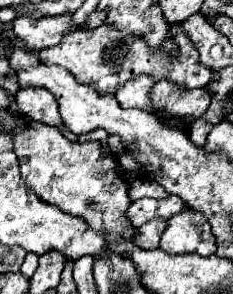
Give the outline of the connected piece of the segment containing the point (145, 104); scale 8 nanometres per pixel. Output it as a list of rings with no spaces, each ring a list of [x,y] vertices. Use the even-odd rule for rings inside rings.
[[[141,74],[137,78],[131,78],[125,86],[121,86],[115,92],[115,98],[121,108],[139,108],[139,110],[145,110],[145,112],[157,116],[167,126],[175,126],[175,128],[185,126],[185,130],[189,130],[191,124],[195,122],[195,118],[171,118],[169,114],[165,114],[165,110],[157,108],[149,98],[153,86],[155,86],[155,80],[149,78],[147,74]]]

